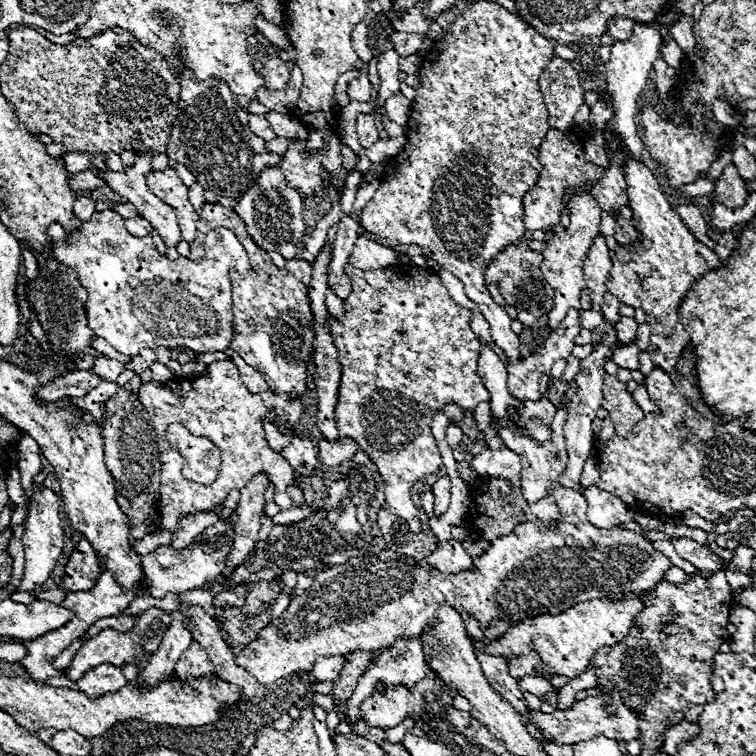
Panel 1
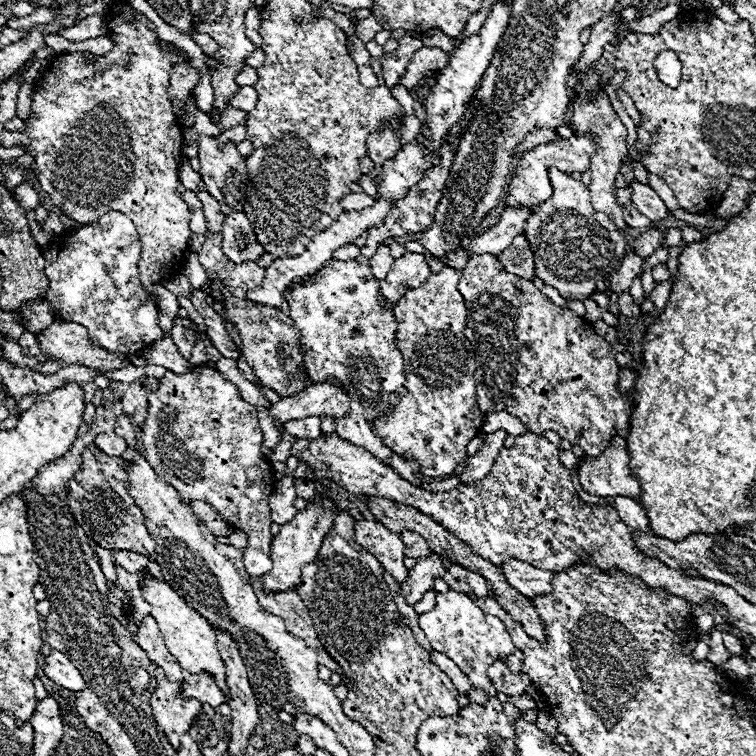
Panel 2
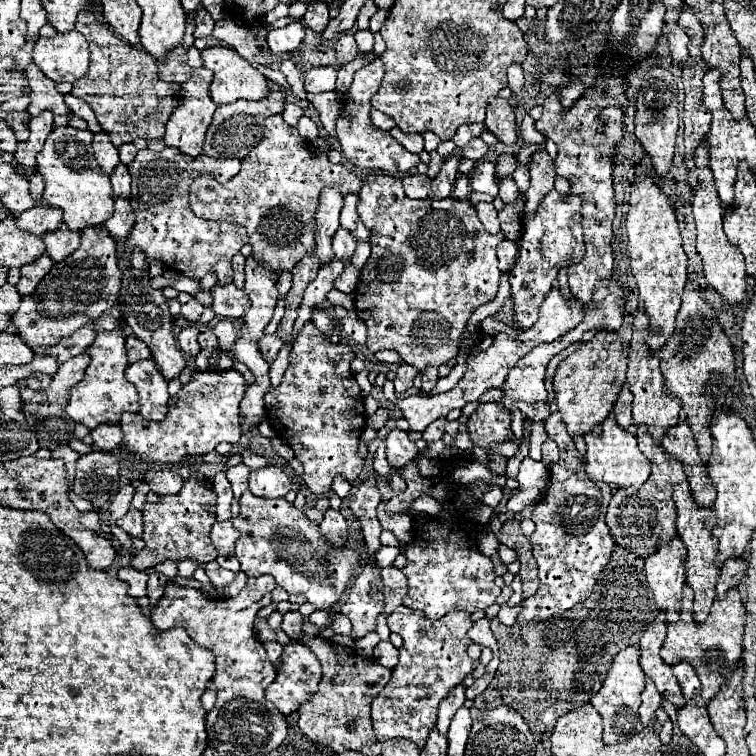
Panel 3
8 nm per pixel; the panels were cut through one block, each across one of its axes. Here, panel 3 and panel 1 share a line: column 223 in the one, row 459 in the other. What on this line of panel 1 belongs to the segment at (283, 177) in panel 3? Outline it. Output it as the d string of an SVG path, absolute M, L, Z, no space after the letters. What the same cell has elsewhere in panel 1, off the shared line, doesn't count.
M172 424L166 432L172 448L176 448L182 458L182 474L198 484L212 484L220 472L220 450L208 438L194 436L182 424Z

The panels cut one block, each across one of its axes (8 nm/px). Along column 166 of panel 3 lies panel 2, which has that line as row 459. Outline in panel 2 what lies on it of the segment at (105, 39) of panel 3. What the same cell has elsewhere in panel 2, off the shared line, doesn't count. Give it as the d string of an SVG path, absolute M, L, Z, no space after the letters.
M90 444L86 452L82 452L82 466L68 486L68 506L86 536L92 538L98 546L108 550L128 550L144 554L154 562L158 556L156 544L146 530L146 518L142 516L134 500L126 494L124 482L126 472L122 470L122 460L110 458L102 454L94 444Z

